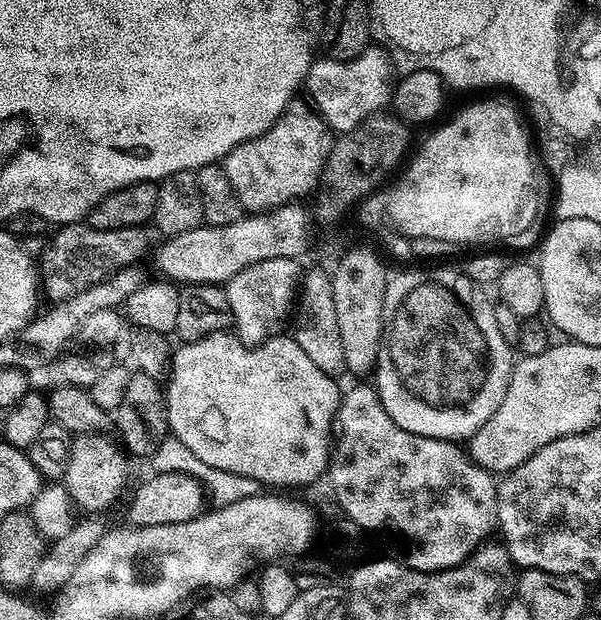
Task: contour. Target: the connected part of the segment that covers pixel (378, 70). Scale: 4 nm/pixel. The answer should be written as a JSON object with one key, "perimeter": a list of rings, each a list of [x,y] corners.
{"perimeter":[[[368,45],[352,59],[319,57],[312,62],[305,80],[310,102],[335,133],[346,133],[359,127],[365,120],[382,112],[393,99],[393,63],[388,52],[379,45]]]}

